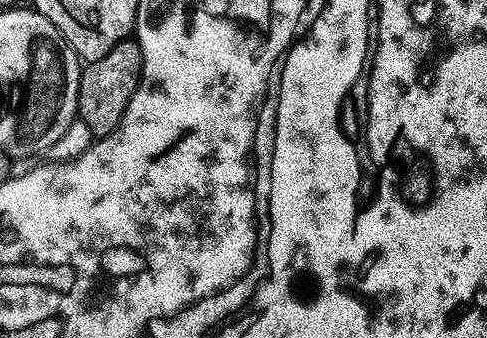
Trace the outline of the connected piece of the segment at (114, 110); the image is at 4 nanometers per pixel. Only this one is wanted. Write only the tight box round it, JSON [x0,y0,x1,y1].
[78,39,143,138]

